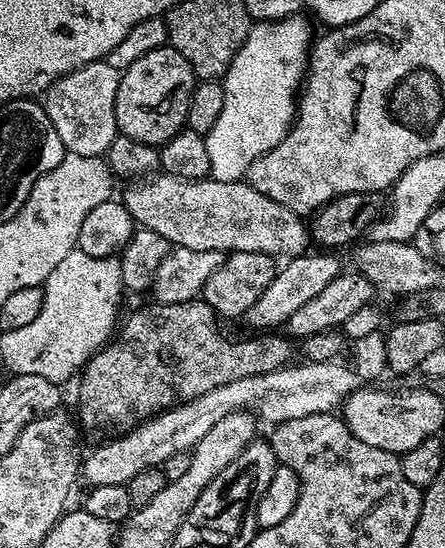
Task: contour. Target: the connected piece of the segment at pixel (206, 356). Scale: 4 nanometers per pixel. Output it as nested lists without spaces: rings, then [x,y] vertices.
[[[196,300],[193,302],[186,302],[185,304],[161,304],[160,302],[155,302],[154,304],[150,304],[151,306],[143,306],[140,310],[135,310],[131,315],[127,318],[127,323],[122,323],[122,326],[118,329],[118,332],[114,335],[113,340],[107,342],[103,349],[99,349],[96,351],[94,355],[92,355],[91,359],[87,361],[86,365],[83,366],[81,370],[81,377],[83,379],[79,382],[79,414],[77,413],[78,421],[81,423],[82,429],[84,431],[87,430],[115,430],[111,432],[126,432],[128,430],[135,429],[136,426],[139,425],[140,422],[156,415],[161,414],[165,410],[171,409],[172,406],[176,405],[180,400],[186,400],[189,398],[196,398],[197,396],[205,396],[205,392],[213,392],[213,388],[221,388],[221,384],[229,384],[233,380],[241,380],[242,378],[252,378],[253,376],[257,376],[258,374],[268,374],[269,372],[273,372],[274,370],[282,370],[284,366],[288,365],[292,361],[291,358],[291,345],[293,345],[292,339],[290,337],[284,336],[282,333],[279,335],[279,332],[267,332],[262,336],[255,336],[259,338],[243,338],[240,342],[230,342],[229,339],[226,338],[225,335],[219,331],[219,325],[221,325],[220,319],[217,317],[216,312],[213,308],[209,308],[209,304],[202,300]]]

